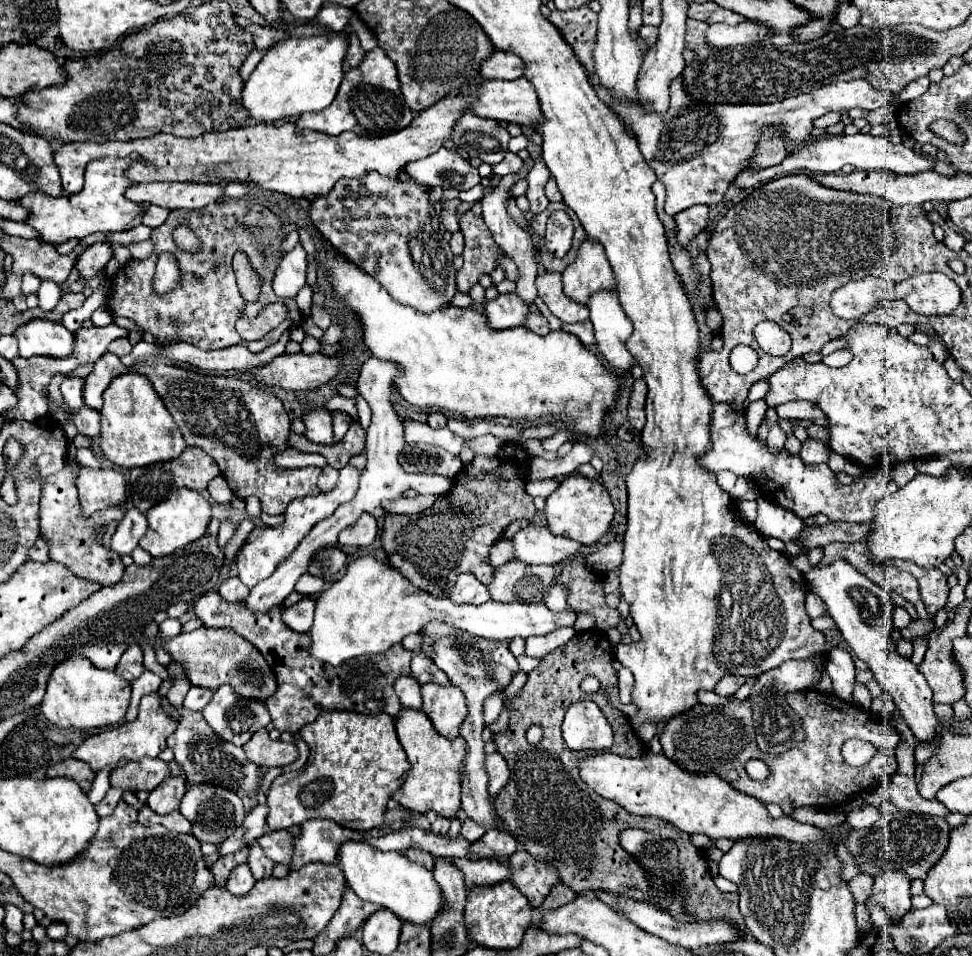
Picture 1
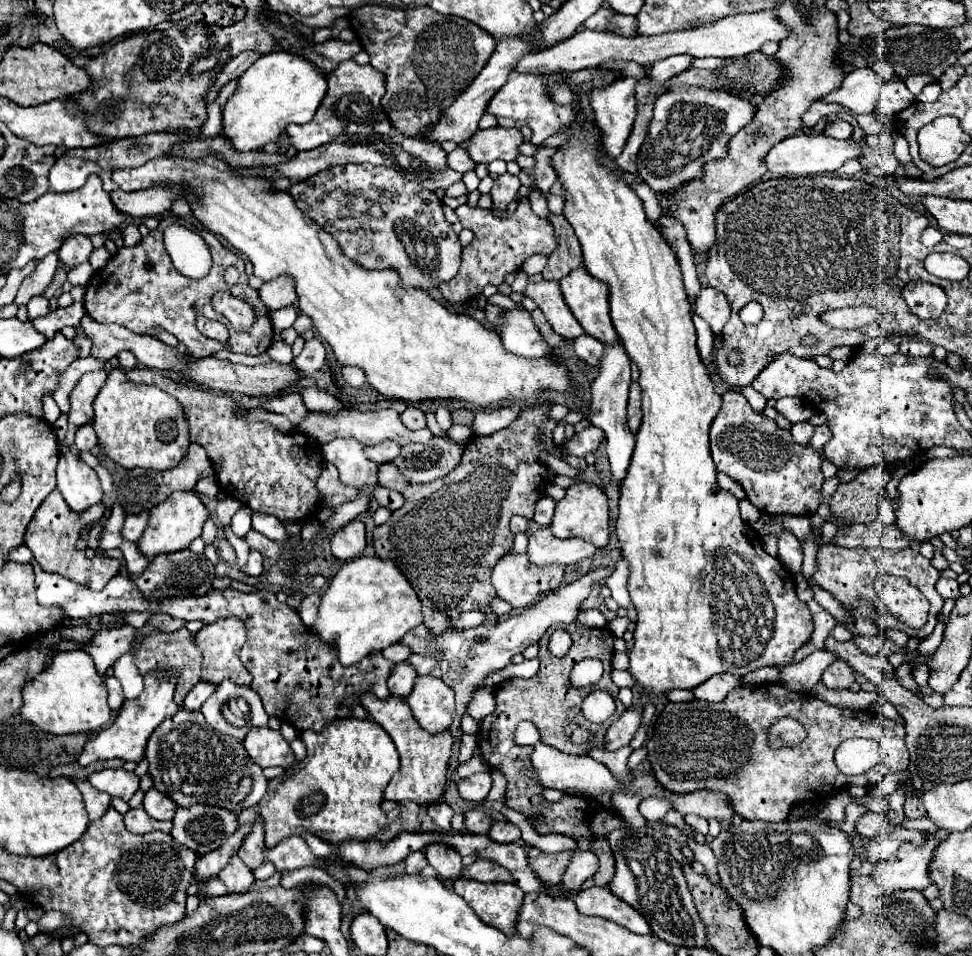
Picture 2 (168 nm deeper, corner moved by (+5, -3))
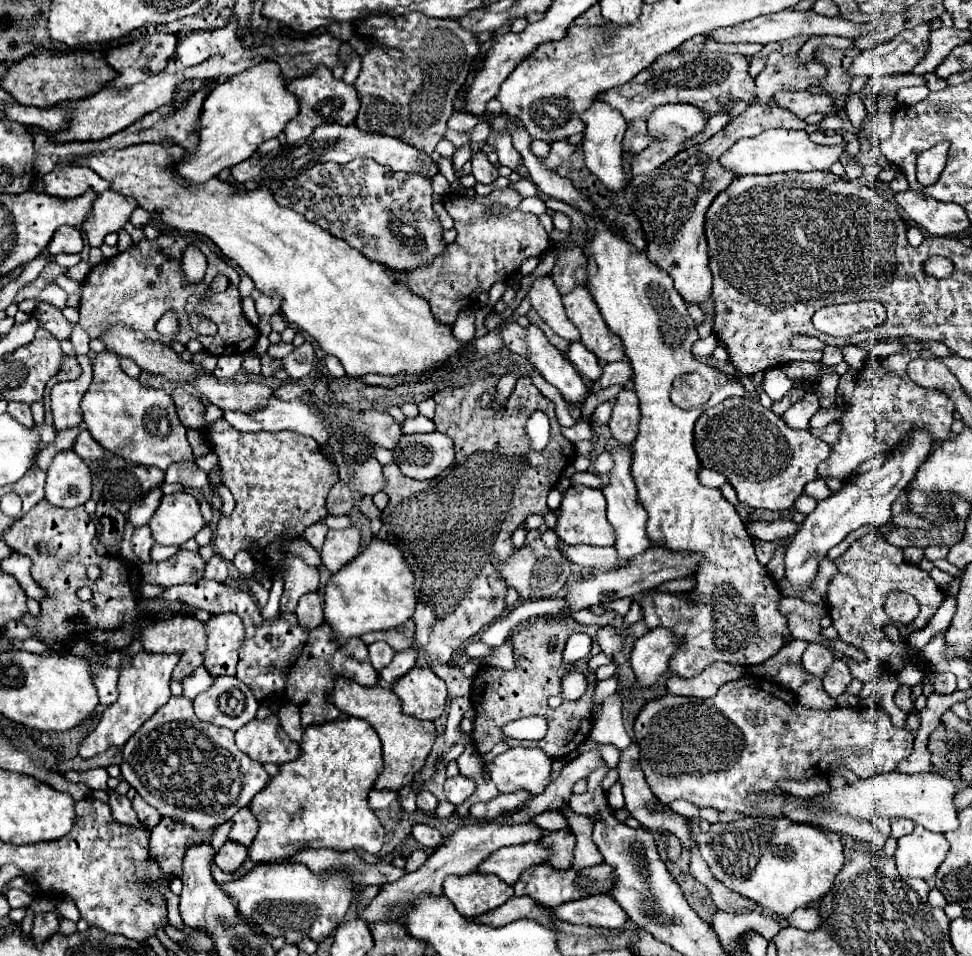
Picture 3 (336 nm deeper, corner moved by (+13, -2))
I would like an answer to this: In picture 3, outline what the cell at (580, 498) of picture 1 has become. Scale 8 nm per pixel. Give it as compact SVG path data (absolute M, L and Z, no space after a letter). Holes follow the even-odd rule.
M570 486L560 504L560 518L556 526L556 534L566 544L592 544L592 546L612 546L616 540L612 532L612 524L606 518L606 500L602 490L588 486Z

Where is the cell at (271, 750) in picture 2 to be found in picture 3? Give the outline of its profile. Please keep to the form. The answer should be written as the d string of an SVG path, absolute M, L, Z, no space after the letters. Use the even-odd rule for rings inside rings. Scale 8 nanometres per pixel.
M278 714L264 720L254 718L236 732L236 744L260 764L284 764L300 756L300 746L292 742L278 722Z

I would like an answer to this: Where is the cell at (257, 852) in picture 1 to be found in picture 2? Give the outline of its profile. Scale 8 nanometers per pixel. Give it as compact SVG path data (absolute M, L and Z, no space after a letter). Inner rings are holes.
M256 819L254 829L250 831L250 835L244 839L238 857L246 863L248 869L258 869L264 863L264 829L262 829L262 819Z

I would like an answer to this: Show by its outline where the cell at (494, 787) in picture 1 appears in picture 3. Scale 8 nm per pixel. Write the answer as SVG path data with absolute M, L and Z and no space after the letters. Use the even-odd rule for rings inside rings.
M458 774L456 778L448 778L444 784L444 794L448 798L448 802L452 802L454 806L460 806L468 796L472 796L476 790L474 782L462 774Z

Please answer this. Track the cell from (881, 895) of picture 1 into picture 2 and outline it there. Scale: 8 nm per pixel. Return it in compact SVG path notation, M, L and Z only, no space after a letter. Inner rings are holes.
M926 833L926 845L902 845L890 859L876 865L874 877L886 897L894 897L902 891L922 891L930 885L928 879L928 863L932 859L932 851L940 843L938 835Z

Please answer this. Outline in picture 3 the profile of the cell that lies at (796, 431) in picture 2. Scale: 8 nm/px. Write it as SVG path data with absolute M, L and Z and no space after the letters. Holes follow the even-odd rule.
M814 392L806 394L802 400L798 400L796 404L790 406L790 410L786 414L782 414L784 422L790 426L790 428L796 428L796 430L806 430L808 428L808 422L810 418L818 412L820 404L818 404L818 396Z

